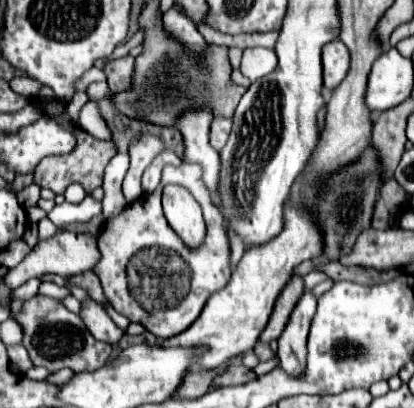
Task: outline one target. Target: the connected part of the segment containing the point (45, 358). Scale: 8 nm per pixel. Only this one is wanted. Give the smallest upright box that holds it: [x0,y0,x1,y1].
[16,296,112,372]

